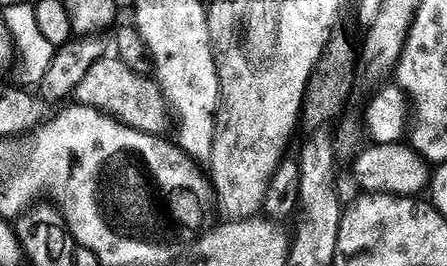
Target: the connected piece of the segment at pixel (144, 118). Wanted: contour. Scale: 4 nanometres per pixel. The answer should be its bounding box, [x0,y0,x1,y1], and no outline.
[76,55,169,135]

